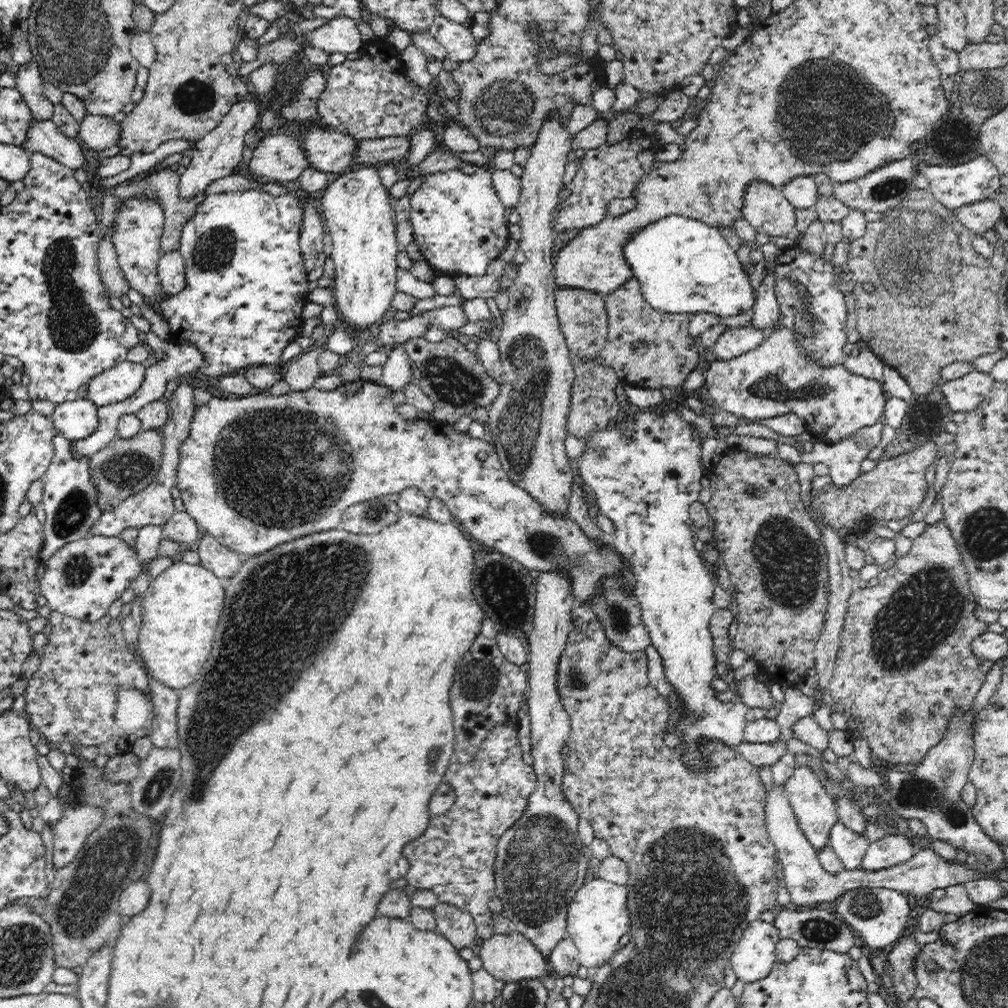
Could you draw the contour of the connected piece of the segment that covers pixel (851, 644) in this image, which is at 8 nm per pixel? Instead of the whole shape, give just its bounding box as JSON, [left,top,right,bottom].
[828,519,993,764]

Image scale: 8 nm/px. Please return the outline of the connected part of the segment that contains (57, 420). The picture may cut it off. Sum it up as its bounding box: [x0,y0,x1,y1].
[52,399,98,441]

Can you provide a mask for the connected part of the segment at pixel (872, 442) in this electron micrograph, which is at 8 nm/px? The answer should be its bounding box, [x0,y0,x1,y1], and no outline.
[800,422,884,490]

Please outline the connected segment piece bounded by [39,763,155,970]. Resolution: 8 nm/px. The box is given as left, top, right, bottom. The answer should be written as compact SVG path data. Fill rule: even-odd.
M92 763L76 777L71 786L77 790L83 790L81 800L83 804L101 806L104 811L102 824L86 839L85 846L79 850L77 858L70 864L56 869L55 878L48 887L48 893L39 903L41 918L49 925L52 939L52 950L54 952L54 963L56 968L74 969L82 967L104 944L113 945L121 931L118 910L118 899L126 886L136 878L144 876L146 870L146 858L152 838L152 827L154 821L131 808L131 788L127 782L109 783L102 779L102 769L94 767Z

